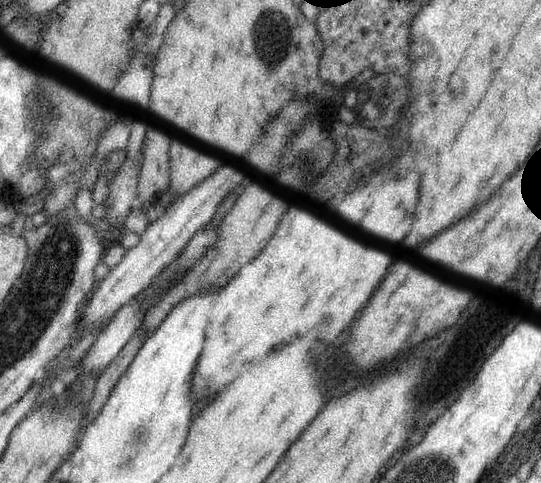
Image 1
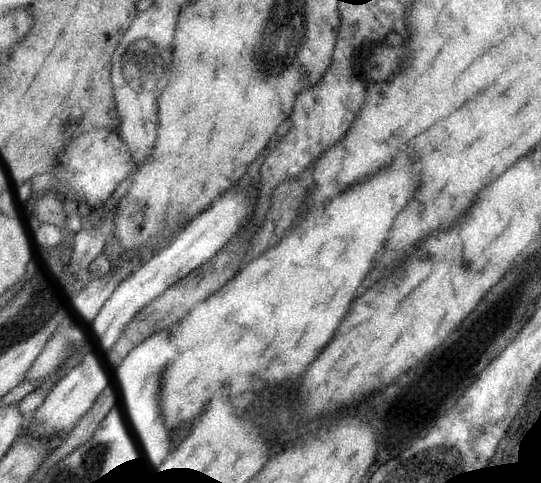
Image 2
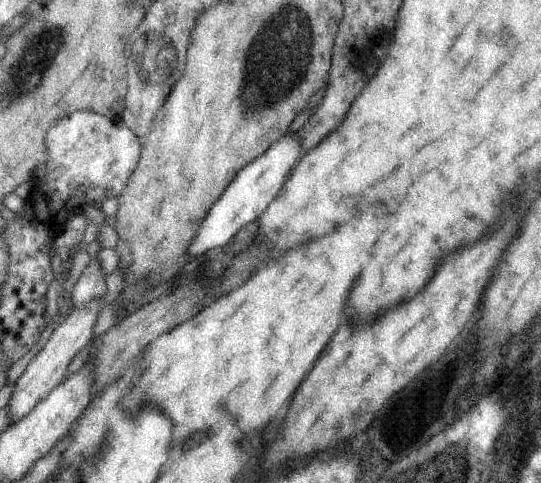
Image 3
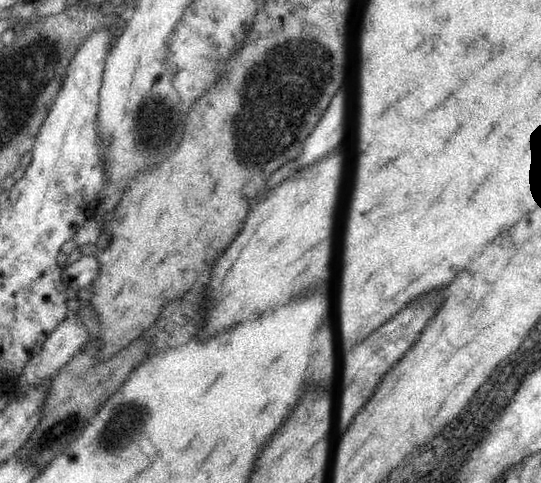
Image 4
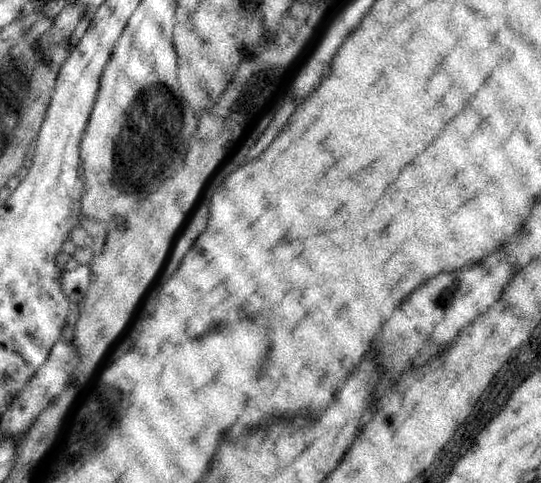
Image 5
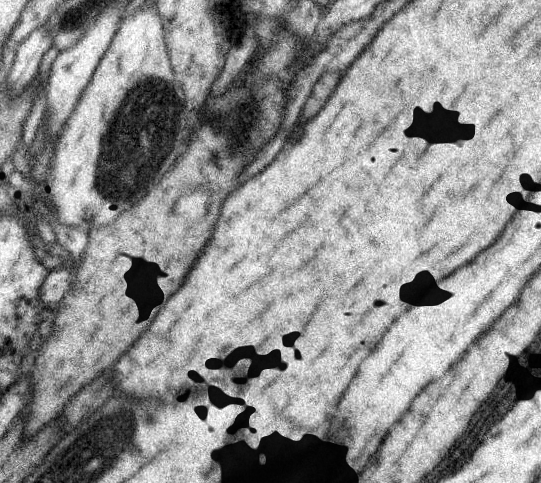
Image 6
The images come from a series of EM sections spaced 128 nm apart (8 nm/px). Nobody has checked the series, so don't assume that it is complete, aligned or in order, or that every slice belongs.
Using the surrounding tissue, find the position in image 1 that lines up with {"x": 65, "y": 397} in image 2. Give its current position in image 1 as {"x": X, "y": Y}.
{"x": 44, "y": 426}

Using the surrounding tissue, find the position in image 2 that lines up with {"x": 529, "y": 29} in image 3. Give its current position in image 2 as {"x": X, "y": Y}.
{"x": 525, "y": 31}

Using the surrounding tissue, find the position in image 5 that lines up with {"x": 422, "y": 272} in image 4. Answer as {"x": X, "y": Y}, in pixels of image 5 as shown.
{"x": 430, "y": 267}

